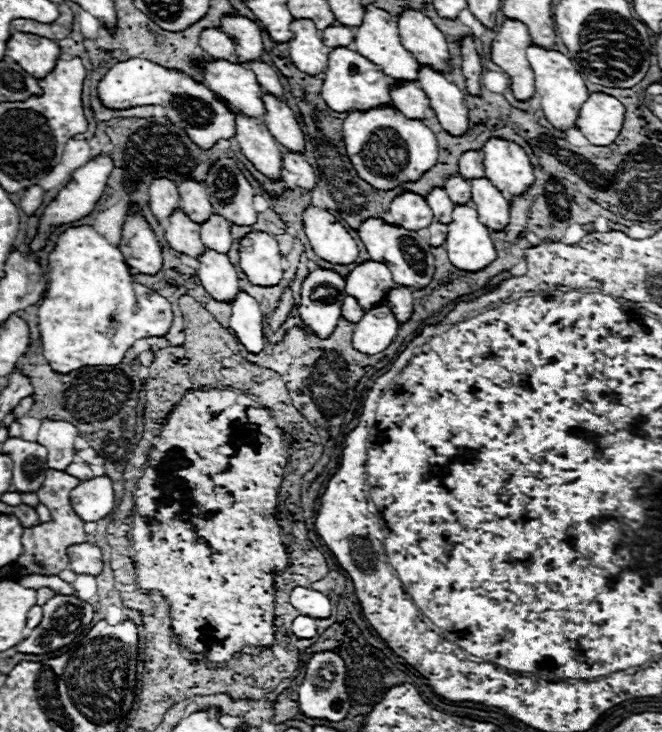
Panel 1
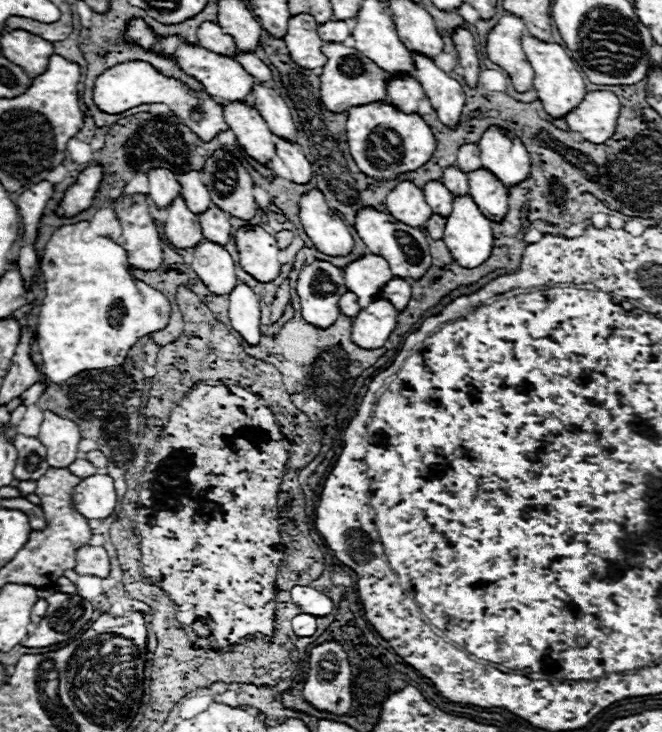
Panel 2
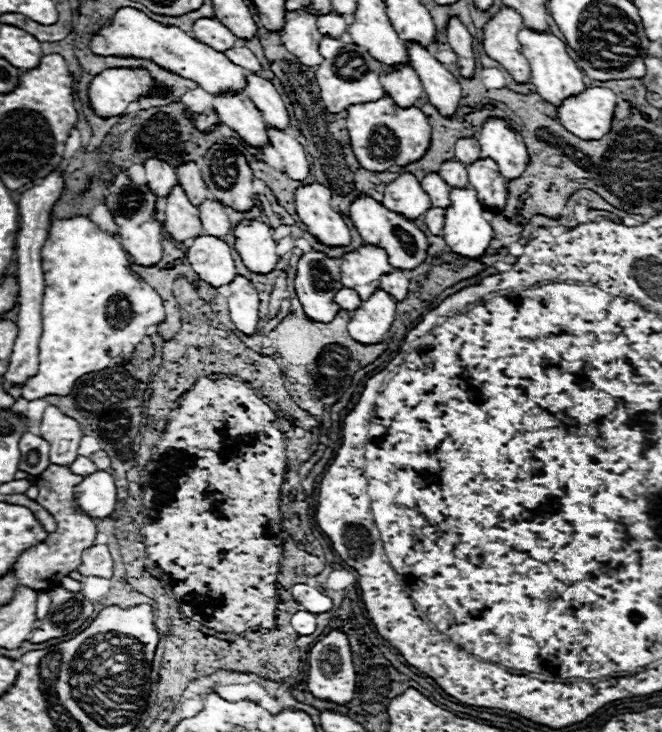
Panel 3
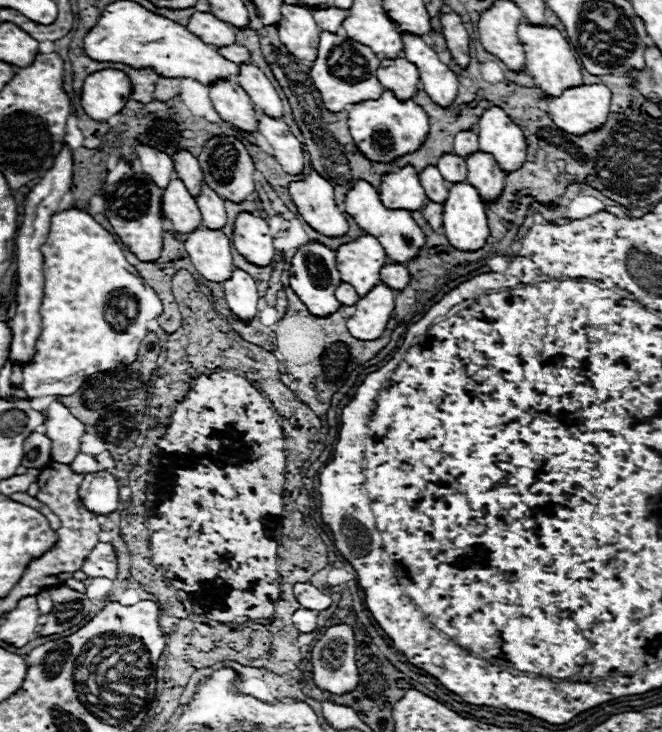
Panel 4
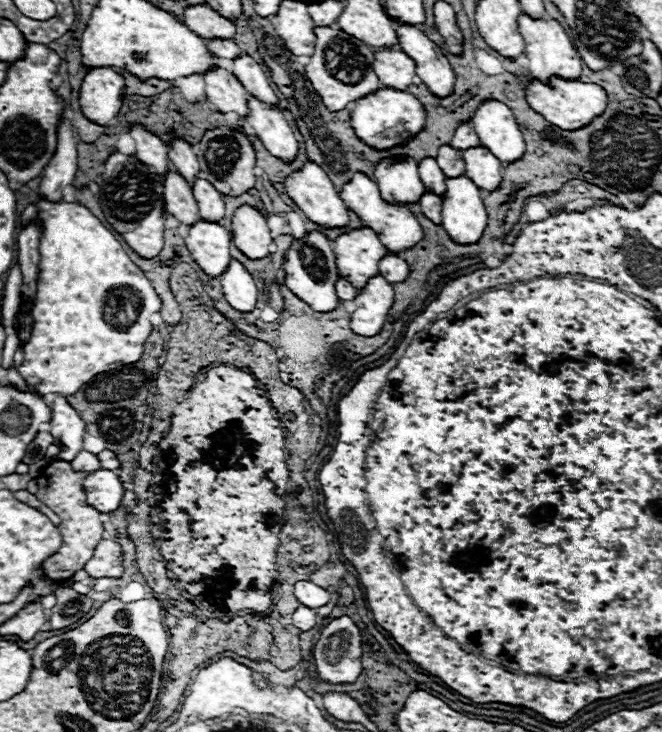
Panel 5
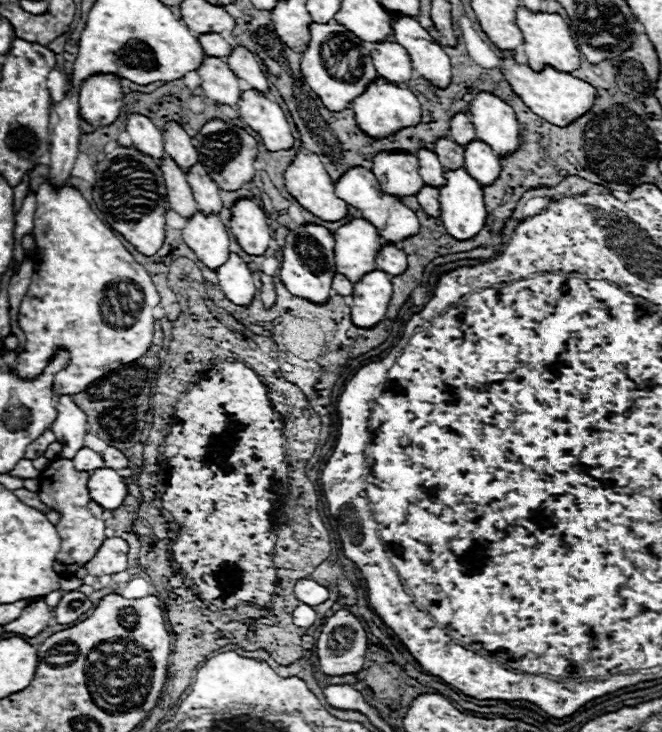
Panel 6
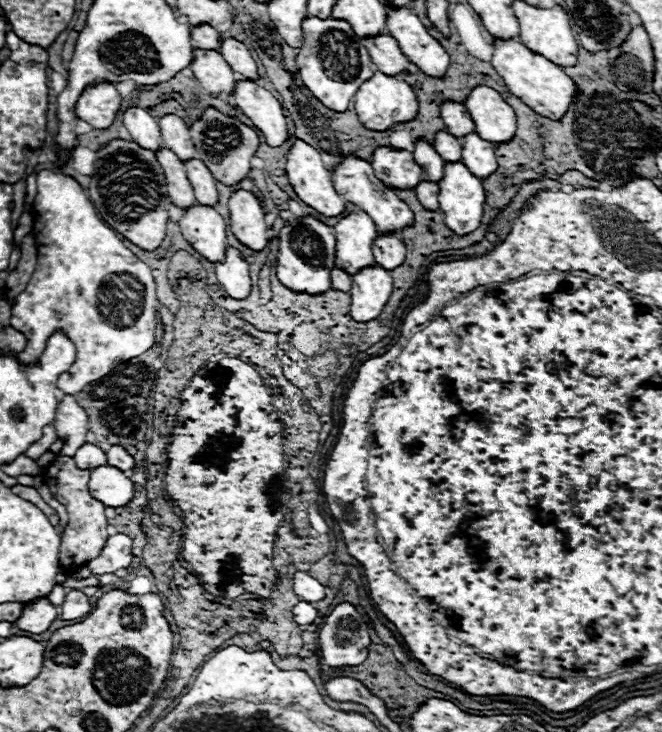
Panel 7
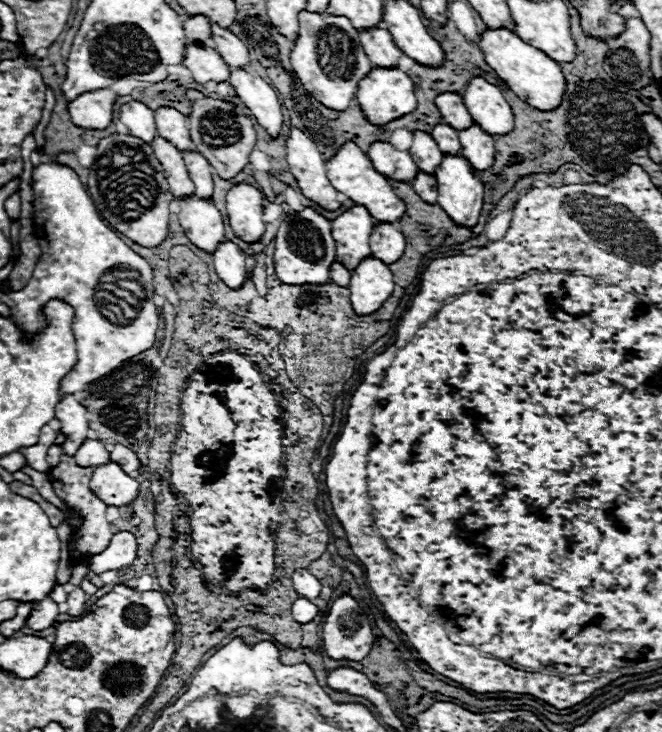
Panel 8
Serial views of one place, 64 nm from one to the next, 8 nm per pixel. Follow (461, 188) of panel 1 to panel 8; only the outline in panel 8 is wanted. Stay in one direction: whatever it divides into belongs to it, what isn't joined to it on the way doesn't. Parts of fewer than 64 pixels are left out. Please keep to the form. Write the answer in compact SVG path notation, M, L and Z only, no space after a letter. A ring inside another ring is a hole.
M440 122L432 128L432 138L436 138L442 152L460 152L462 150L460 140L458 140L458 132L444 122Z

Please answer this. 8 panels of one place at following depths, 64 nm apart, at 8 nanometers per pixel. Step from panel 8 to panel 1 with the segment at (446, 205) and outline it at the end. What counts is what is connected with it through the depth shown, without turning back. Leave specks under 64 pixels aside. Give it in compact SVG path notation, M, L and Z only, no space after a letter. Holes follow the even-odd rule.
M456 204L454 206L452 222L448 224L448 236L446 236L444 248L448 250L450 262L456 268L468 270L468 272L480 270L480 268L488 266L496 258L496 250L494 250L494 244L492 244L492 238L490 238L490 230L480 222L476 208L470 206L470 204L464 204L464 206Z

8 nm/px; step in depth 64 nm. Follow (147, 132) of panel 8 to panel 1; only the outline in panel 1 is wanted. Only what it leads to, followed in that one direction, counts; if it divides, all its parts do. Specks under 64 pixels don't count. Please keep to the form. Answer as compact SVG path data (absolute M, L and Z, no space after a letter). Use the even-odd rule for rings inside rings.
M154 178L150 184L150 210L156 218L168 218L180 202L178 186L168 178Z

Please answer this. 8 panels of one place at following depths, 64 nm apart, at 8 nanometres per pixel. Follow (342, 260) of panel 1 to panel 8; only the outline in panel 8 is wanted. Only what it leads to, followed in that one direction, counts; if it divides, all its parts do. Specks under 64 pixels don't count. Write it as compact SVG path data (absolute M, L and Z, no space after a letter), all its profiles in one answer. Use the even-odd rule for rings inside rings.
M290 128L286 138L286 158L290 172L298 180L304 196L316 200L326 210L340 206L340 192L330 184L324 168L324 160L316 144L298 128Z

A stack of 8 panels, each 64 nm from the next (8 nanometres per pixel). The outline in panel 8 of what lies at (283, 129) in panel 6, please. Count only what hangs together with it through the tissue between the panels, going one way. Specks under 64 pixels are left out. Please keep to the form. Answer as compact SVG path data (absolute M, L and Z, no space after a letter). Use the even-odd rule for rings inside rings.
M232 68L230 84L234 86L240 100L252 110L254 118L270 136L278 136L282 128L282 104L274 88L244 68Z

